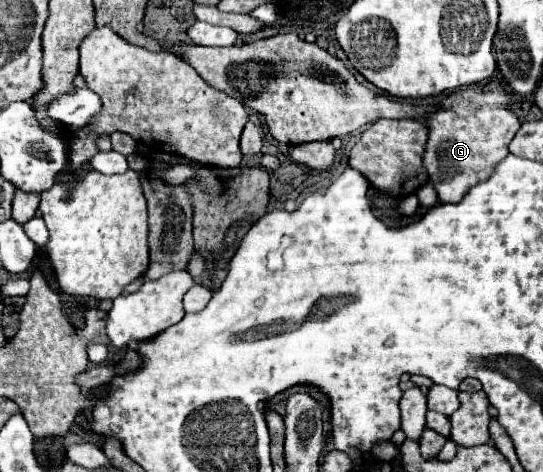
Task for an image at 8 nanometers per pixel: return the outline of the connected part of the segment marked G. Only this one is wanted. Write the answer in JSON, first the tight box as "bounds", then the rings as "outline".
{"bounds":[423,88,521,204],"outline":[[[501,88],[491,92],[459,90],[445,98],[435,114],[427,116],[429,140],[423,156],[423,164],[429,172],[429,180],[437,190],[439,202],[457,204],[479,182],[485,182],[497,162],[501,162],[509,150],[509,142],[521,128],[519,118],[509,110],[511,100]]]}

